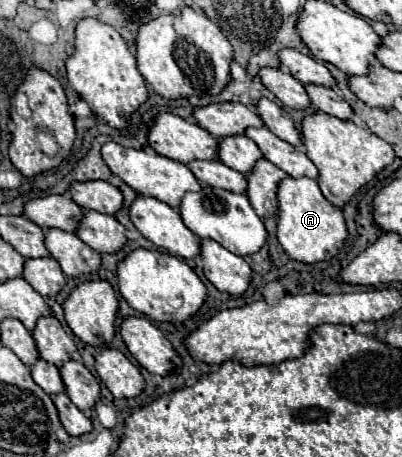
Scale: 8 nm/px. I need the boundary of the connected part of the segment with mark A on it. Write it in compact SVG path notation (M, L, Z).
M286 176L278 184L278 242L292 260L314 264L320 260L330 260L338 254L338 248L346 240L346 222L342 210L330 204L316 180L312 178L290 178Z

